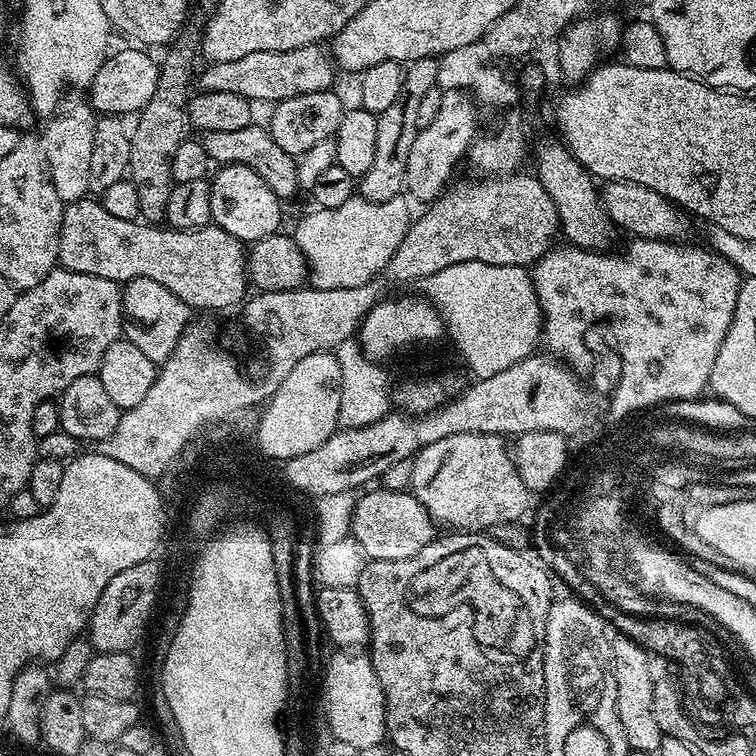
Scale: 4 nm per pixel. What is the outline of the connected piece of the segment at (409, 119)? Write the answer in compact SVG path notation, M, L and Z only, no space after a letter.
M435 59L413 60L407 65L404 73L404 85L398 93L397 100L388 109L378 113L378 139L374 145L374 163L364 176L359 177L358 192L370 202L386 202L390 198L401 195L405 191L406 157L410 154L410 146L414 146L417 134L416 119L418 106L426 90L437 87L438 64Z

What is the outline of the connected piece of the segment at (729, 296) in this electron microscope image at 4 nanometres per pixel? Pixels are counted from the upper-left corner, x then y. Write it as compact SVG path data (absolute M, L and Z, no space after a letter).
M635 238L629 239L627 241L629 244L625 246L624 253L619 256L616 253L616 250L605 250L602 252L591 252L588 248L577 248L574 244L569 244L567 242L561 243L561 248L559 246L553 246L548 249L548 253L546 253L541 260L536 261L535 264L531 265L530 275L532 277L532 285L534 286L534 290L536 291L536 297L538 298L538 302L540 303L540 314L542 317L542 344L545 348L557 361L563 362L565 365L571 366L573 369L580 370L583 366L586 365L589 361L589 355L594 348L594 343L592 343L592 331L597 328L596 332L599 333L600 336L604 334L610 334L611 337L616 339L616 341L620 341L620 345L623 347L622 351L625 355L624 362L624 384L620 384L620 400L616 405L619 406L620 412L628 412L628 408L639 408L642 412L645 410L650 410L650 408L654 407L655 404L657 406L663 406L668 403L669 400L695 400L697 397L701 395L707 389L708 379L710 378L710 370L714 370L714 358L718 358L718 350L722 350L722 342L726 338L726 330L730 330L730 322L734 318L734 306L738 302L738 290L740 289L741 282L741 274L740 271L735 268L732 263L729 262L726 258L722 258L717 254L717 252L712 251L709 247L702 246L702 248L691 248L688 245L688 242L673 242L671 240L638 240Z

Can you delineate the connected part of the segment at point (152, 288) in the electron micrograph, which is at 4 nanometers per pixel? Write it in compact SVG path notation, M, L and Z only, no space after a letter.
M134 278L123 285L120 297L124 307L122 324L123 339L129 340L146 358L150 358L157 366L163 364L174 350L183 330L190 323L190 309L182 298L170 294L166 286L158 286L150 278Z

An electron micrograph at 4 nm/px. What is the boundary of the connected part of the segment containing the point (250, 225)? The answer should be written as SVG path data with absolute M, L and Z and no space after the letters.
M226 164L217 167L215 172L209 186L211 223L215 227L226 230L226 234L241 242L255 242L281 231L282 202L274 190L270 190L270 186L266 186L266 182L254 174L254 170L241 164Z

